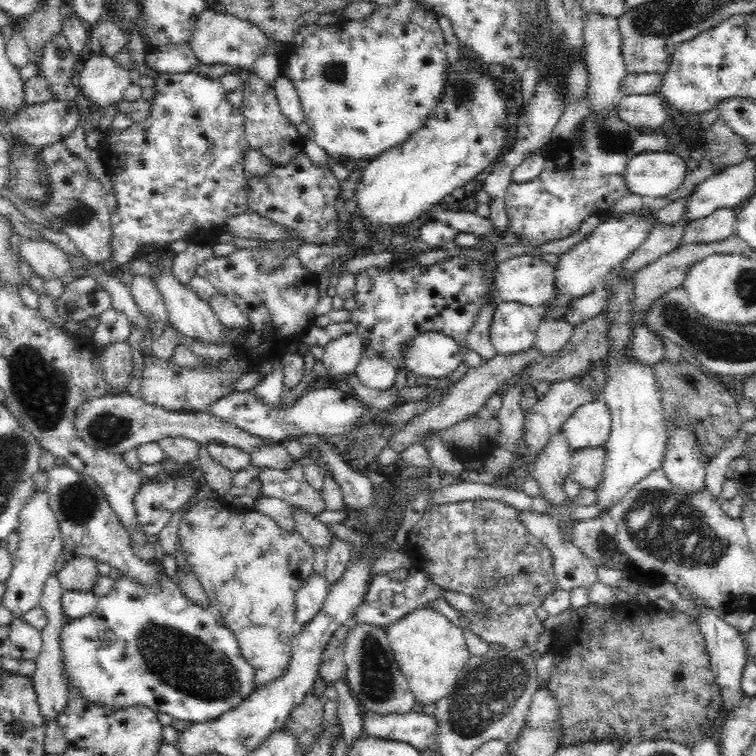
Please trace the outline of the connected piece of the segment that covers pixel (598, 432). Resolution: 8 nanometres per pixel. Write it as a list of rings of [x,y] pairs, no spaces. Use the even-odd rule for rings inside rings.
[[[604,400],[580,406],[566,422],[563,430],[572,452],[586,448],[604,447],[610,436],[612,416]]]

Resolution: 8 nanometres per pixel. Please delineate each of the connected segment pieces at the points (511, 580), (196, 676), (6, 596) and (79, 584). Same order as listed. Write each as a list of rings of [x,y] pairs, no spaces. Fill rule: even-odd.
[[[478,498],[458,502],[429,502],[422,518],[407,534],[406,550],[414,566],[426,573],[438,586],[479,598],[487,606],[489,610],[487,617],[468,616],[468,628],[474,634],[487,643],[495,642],[507,649],[521,650],[524,654],[530,655],[537,650],[538,638],[545,630],[543,621],[538,618],[535,610],[542,607],[544,598],[559,586],[550,549],[528,531],[523,516],[523,512],[503,499]],[[494,572],[495,578],[499,578],[497,589],[490,589],[487,593],[476,589],[480,578],[492,578]]]
[[[164,568],[161,570],[161,585],[159,587],[142,587],[138,583],[134,583],[130,579],[124,579],[119,575],[115,575],[115,578],[115,588],[112,589],[110,594],[97,600],[97,605],[88,616],[71,619],[62,628],[60,633],[61,647],[64,658],[64,671],[69,686],[75,686],[84,698],[90,698],[92,702],[99,703],[100,706],[124,707],[140,704],[151,707],[156,712],[165,712],[170,714],[172,718],[176,718],[176,720],[183,720],[190,724],[216,720],[229,710],[235,709],[255,692],[256,668],[244,659],[236,635],[223,624],[218,624],[208,609],[202,608],[186,598],[179,585],[166,574]]]
[[[38,491],[24,505],[20,514],[18,532],[20,540],[18,548],[11,552],[13,567],[5,582],[6,588],[1,597],[3,605],[14,617],[22,617],[28,610],[38,606],[42,586],[50,576],[56,560],[63,550],[63,532],[60,531],[60,520],[52,513],[49,496],[45,491]]]
[[[89,556],[70,559],[58,573],[62,588],[66,590],[91,591],[98,580],[99,560]]]

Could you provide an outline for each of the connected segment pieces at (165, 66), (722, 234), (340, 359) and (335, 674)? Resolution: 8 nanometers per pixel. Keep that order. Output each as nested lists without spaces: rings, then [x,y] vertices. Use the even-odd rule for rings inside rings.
[[[184,42],[158,47],[146,54],[145,62],[158,73],[194,73],[200,66],[200,59],[190,44]]]
[[[724,206],[712,211],[704,218],[688,223],[683,234],[682,244],[696,242],[720,242],[735,234],[736,212],[734,207]]]
[[[345,333],[336,339],[330,340],[325,345],[322,357],[324,368],[328,370],[330,376],[348,375],[350,376],[358,366],[365,348],[363,340],[358,333]]]
[[[349,624],[340,626],[334,631],[330,642],[326,645],[322,663],[319,668],[319,675],[326,682],[326,686],[332,686],[332,682],[344,679],[347,674],[347,665],[344,659],[344,644],[348,634]]]

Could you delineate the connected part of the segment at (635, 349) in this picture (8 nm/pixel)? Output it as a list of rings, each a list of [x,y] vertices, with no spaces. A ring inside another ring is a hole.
[[[636,324],[631,340],[631,354],[634,354],[635,358],[639,358],[640,362],[646,362],[650,365],[658,364],[664,360],[664,341],[644,325]]]

